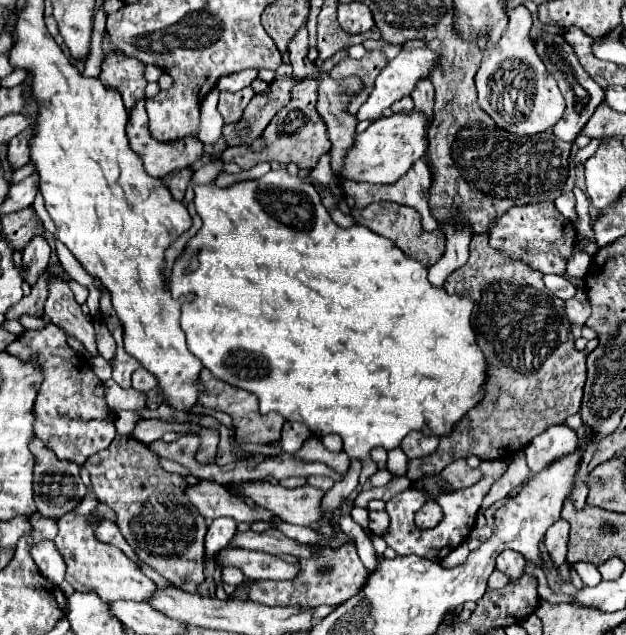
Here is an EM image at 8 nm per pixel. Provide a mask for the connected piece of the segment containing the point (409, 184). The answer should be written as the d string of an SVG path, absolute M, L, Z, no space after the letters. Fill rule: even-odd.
M418 160L406 172L406 178L394 182L394 186L370 186L364 182L346 182L346 196L356 200L358 208L366 208L372 202L396 202L416 208L422 214L424 230L436 230L438 220L434 218L428 206L428 188L432 184L432 176L428 166Z

